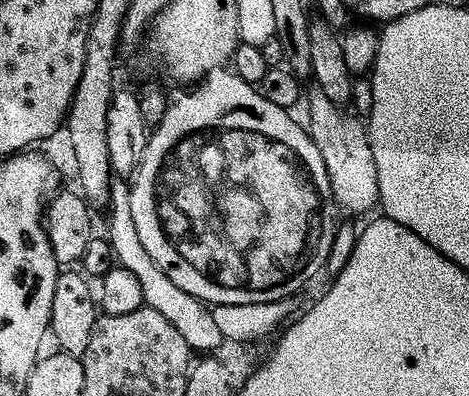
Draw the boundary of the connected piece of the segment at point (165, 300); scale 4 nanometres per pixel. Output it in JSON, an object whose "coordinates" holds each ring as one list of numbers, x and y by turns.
{"coordinates":[[113,178,110,184,110,199,108,204,110,219,108,221,108,237,110,245,117,257,115,259,121,266,128,268,136,275,142,287,145,306,160,312,164,318,179,331,188,343,191,350,200,353,210,353,214,348,223,346,223,339,220,331,217,330,216,323,213,322,211,308,205,302,195,299,187,292,181,291,174,283,152,261,148,251,144,250,144,245,136,232,136,225,132,218,132,205,130,186,125,178]]}

